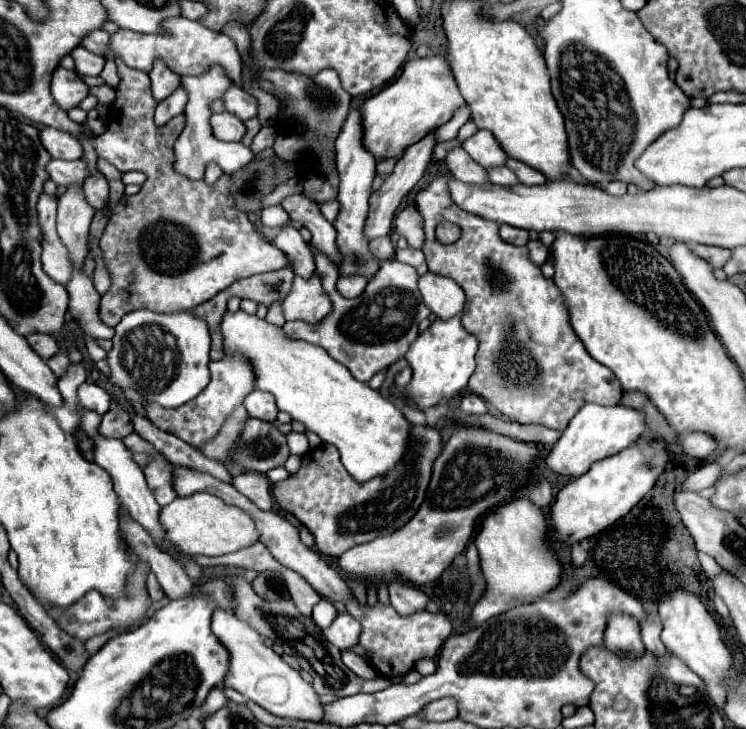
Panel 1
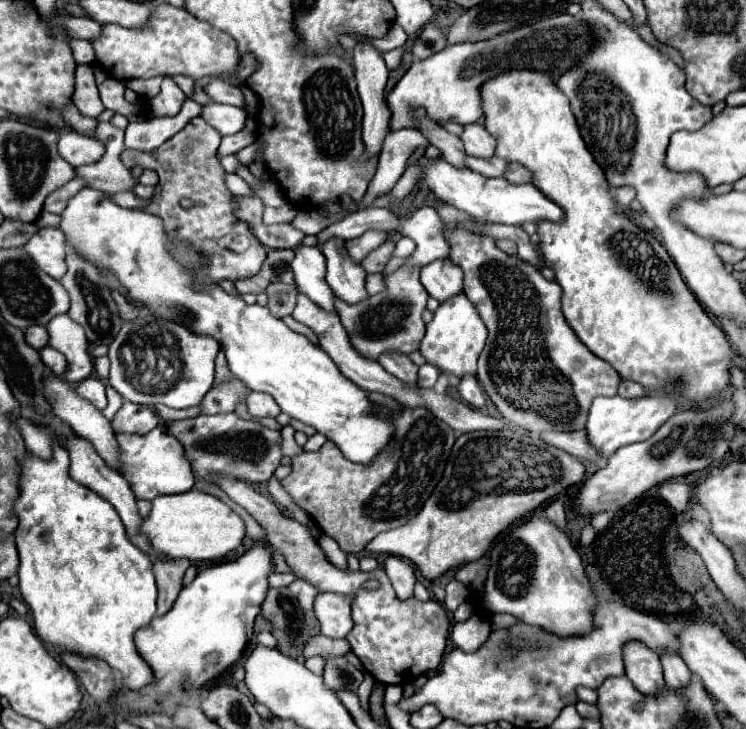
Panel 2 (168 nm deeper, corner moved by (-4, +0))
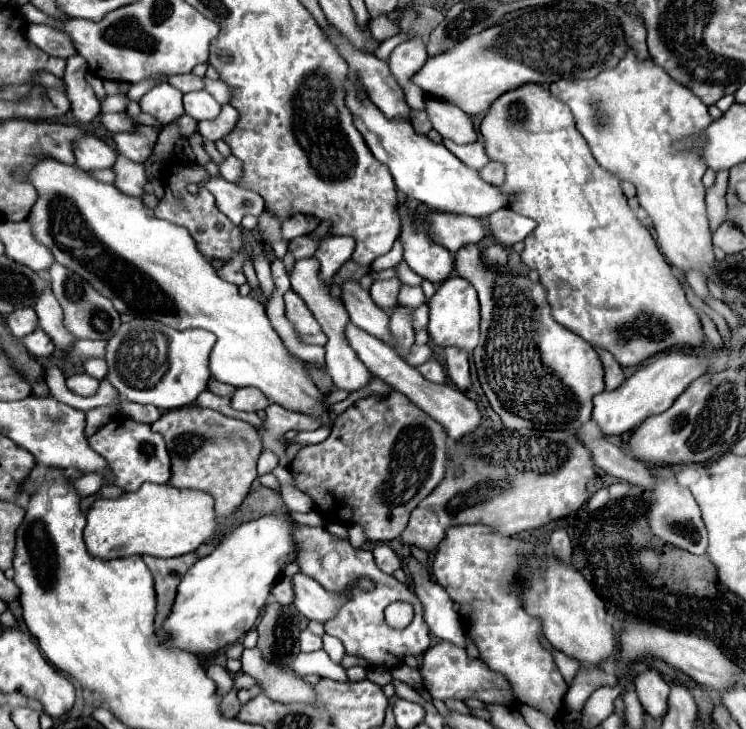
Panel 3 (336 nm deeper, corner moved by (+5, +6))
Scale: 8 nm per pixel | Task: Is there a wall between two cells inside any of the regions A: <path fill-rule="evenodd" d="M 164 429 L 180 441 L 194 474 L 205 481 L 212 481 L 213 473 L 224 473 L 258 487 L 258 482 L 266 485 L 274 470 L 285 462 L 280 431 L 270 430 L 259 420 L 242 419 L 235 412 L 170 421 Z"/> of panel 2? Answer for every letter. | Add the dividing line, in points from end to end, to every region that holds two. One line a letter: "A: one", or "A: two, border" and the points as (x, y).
A: one

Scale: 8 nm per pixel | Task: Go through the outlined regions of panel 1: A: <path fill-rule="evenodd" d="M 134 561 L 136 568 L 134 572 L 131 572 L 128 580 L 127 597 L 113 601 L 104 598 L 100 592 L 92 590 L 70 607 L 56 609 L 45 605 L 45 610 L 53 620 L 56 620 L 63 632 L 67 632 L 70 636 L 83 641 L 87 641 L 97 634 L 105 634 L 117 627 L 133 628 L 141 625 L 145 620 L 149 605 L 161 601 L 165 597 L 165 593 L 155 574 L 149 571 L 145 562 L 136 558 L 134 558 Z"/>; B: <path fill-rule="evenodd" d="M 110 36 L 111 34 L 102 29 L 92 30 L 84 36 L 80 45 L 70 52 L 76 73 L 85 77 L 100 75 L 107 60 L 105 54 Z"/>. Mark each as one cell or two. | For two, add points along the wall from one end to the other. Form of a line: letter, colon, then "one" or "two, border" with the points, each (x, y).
A: two, border (149, 571), (145, 578), (145, 590), (151, 602)
B: two, border (80, 45), (95, 53), (104, 55)

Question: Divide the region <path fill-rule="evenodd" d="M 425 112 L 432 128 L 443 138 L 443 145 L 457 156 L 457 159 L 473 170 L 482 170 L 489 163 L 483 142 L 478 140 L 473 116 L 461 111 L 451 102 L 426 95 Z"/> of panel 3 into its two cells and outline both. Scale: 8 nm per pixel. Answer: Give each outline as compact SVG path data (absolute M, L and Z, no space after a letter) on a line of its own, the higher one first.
M426 95L424 100L425 112L433 124L432 128L437 130L443 139L449 139L460 145L478 141L478 135L474 129L476 122L471 122L474 120L473 116L442 98Z
M443 139L442 143L454 156L457 156L458 160L466 164L468 168L473 168L473 170L482 170L490 161L483 142L479 140L460 145L449 141L449 139Z

